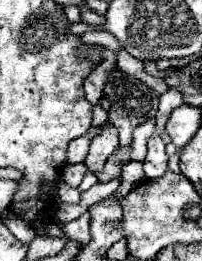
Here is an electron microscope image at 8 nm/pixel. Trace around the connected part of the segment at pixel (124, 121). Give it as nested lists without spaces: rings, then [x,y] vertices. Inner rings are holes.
[[[118,68],[110,74],[104,94],[112,104],[108,120],[118,128],[120,146],[130,146],[134,128],[156,116],[158,94],[142,80],[128,78]]]

